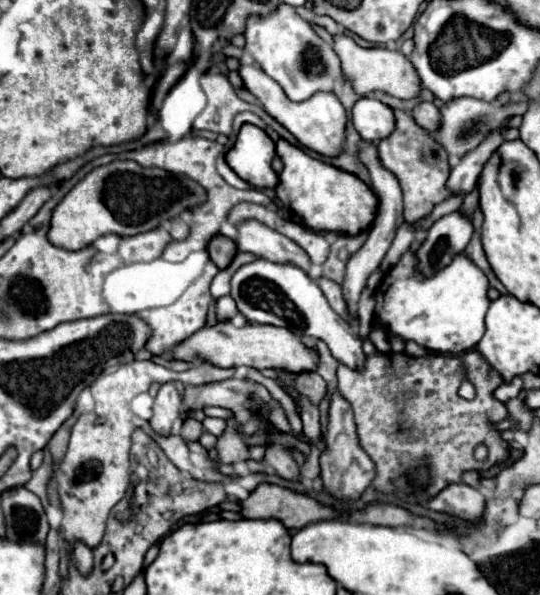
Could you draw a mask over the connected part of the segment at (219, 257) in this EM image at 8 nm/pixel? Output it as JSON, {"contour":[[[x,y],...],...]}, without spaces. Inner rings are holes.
{"contour":[[[215,235],[209,245],[207,245],[207,253],[211,257],[211,261],[219,267],[219,269],[225,269],[231,259],[235,257],[237,249],[235,249],[235,243],[229,239],[229,237],[223,237],[223,235]]]}

